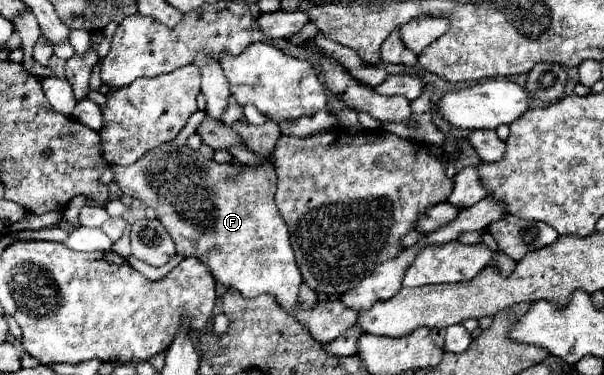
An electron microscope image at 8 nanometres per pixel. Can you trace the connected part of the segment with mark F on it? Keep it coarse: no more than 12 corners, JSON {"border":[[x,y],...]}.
{"border":[[167,141],[127,167],[181,257],[245,299],[273,295],[319,343],[357,322],[299,307],[271,163]]}

